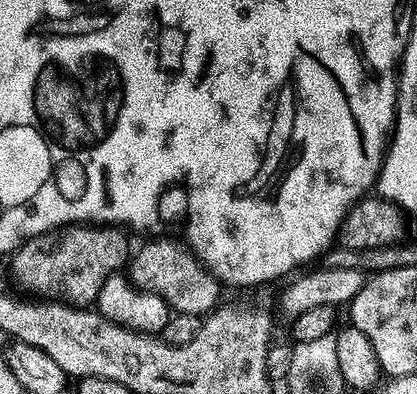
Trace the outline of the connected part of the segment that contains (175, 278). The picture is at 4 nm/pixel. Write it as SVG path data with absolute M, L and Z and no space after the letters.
M152 238L149 244L144 244L140 249L135 249L134 255L131 257L130 263L126 268L126 275L137 288L146 290L150 294L158 294L158 298L162 298L168 303L169 309L173 313L181 312L182 314L194 314L203 317L212 311L221 303L220 291L222 285L212 273L205 268L204 261L201 257L196 256L187 243L176 240L160 240L164 238Z

